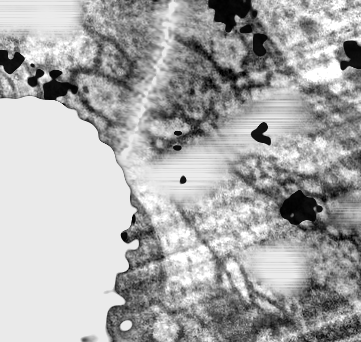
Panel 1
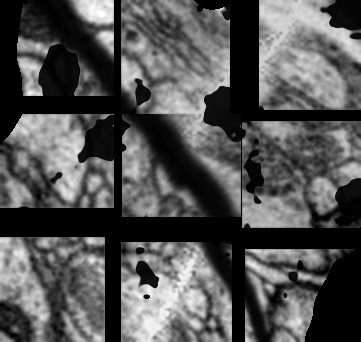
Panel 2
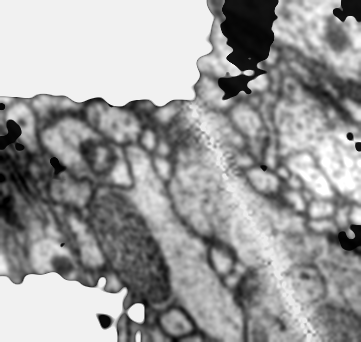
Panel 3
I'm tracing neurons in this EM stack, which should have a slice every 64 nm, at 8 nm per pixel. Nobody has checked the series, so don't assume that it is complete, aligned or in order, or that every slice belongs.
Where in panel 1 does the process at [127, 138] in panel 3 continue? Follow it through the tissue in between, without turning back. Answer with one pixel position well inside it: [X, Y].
[115, 103]

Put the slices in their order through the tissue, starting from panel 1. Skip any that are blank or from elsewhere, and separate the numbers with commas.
1, 2, 3

